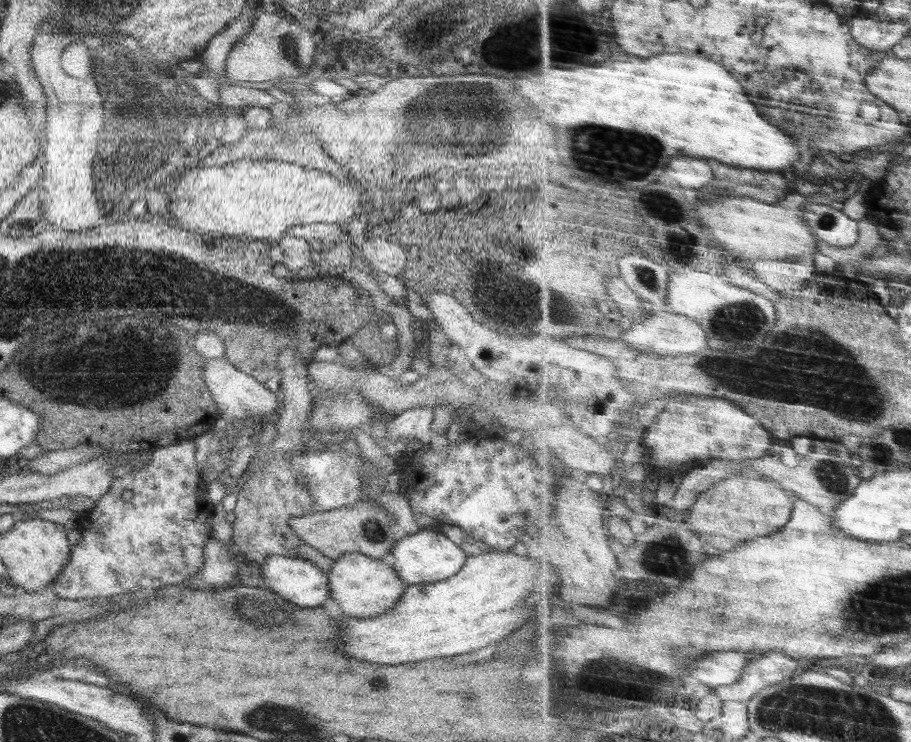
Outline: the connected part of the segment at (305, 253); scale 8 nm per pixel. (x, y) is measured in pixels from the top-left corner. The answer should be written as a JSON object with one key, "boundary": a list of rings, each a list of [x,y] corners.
{"boundary":[[[287,234],[280,241],[280,245],[284,249],[284,260],[279,267],[280,273],[289,280],[306,274],[312,264],[311,252],[313,251],[308,239]]]}

